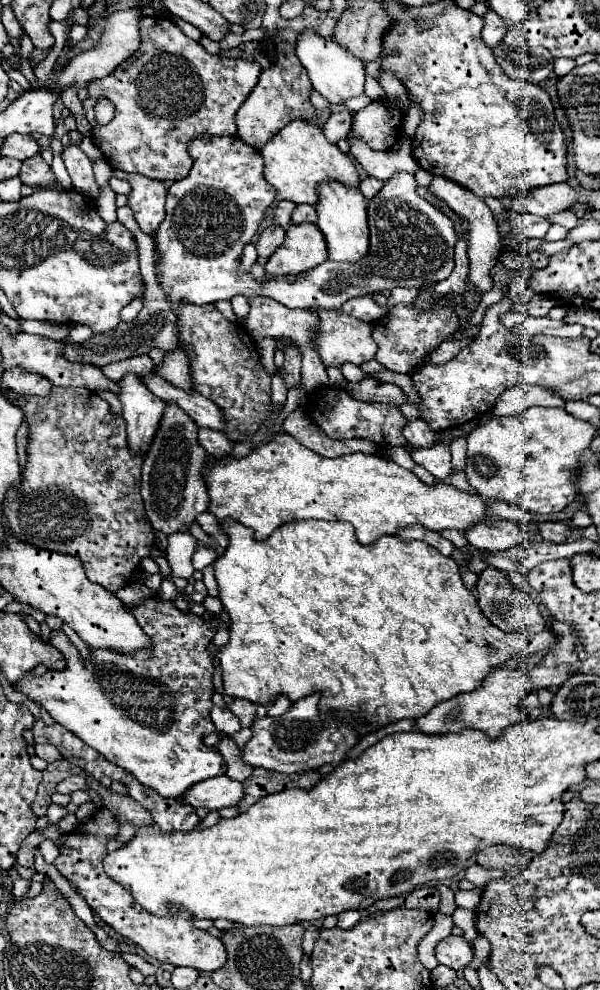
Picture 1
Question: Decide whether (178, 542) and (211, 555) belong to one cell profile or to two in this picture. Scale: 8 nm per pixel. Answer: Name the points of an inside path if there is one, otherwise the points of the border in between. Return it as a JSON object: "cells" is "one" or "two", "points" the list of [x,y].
{"cells":"two","points":[[195,570],[192,565],[192,556],[196,551],[198,541]]}

